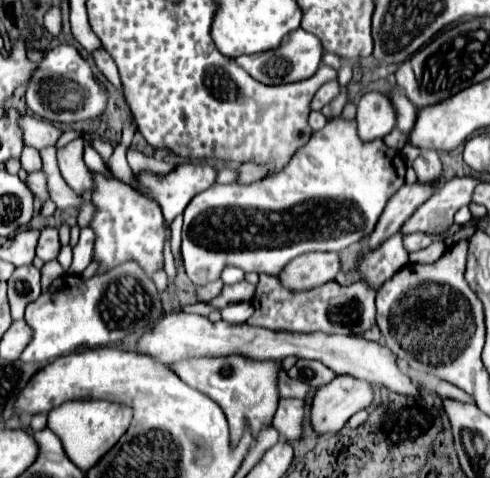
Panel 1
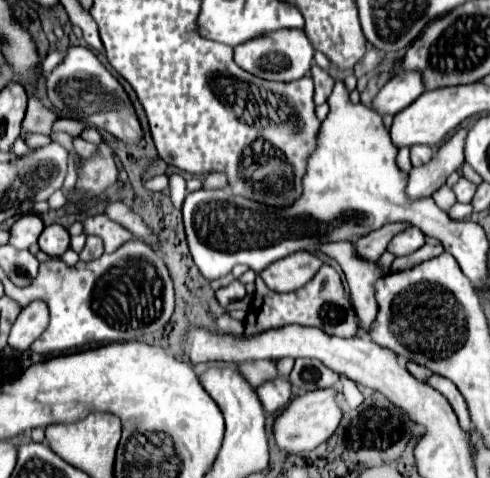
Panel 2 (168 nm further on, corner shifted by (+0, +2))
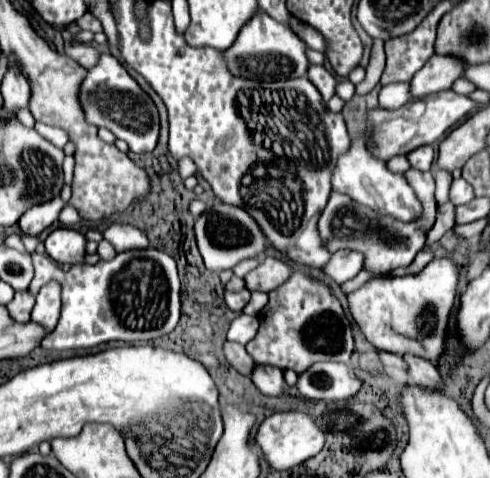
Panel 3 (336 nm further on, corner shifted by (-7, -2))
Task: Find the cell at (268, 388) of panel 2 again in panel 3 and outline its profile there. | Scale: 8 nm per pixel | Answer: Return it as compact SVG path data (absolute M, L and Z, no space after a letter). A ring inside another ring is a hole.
M255 366L253 370L253 376L251 376L253 384L259 388L261 394L265 396L281 396L283 394L283 386L285 386L285 380L283 380L283 370L279 368L273 368L273 366Z

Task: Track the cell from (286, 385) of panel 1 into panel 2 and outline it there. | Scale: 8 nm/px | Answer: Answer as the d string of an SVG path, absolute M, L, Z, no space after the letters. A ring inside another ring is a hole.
M248 360L248 362L240 362L238 366L240 374L244 374L244 378L252 384L252 386L260 386L262 382L268 382L272 378L278 376L276 364L270 360Z

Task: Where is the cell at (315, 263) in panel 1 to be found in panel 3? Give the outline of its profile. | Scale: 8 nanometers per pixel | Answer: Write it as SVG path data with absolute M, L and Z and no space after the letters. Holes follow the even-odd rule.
M267 256L253 272L245 276L247 288L249 290L261 290L261 292L271 292L279 288L287 278L293 274L293 266L289 266L285 260L279 260L275 256Z

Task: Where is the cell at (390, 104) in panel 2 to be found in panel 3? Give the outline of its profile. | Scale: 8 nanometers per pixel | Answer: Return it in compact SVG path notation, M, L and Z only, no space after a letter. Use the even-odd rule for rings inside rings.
M431 56L429 62L413 76L411 96L423 98L433 92L451 88L451 84L463 74L463 62L447 56Z

